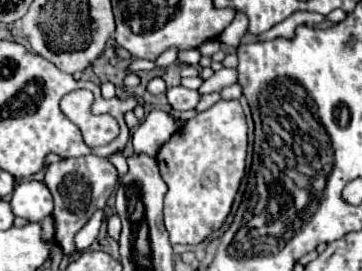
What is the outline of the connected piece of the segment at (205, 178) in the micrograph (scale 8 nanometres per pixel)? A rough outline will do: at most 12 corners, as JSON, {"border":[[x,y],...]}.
{"border":[[220,99],[156,155],[170,243],[202,243],[246,171],[246,117]]}

